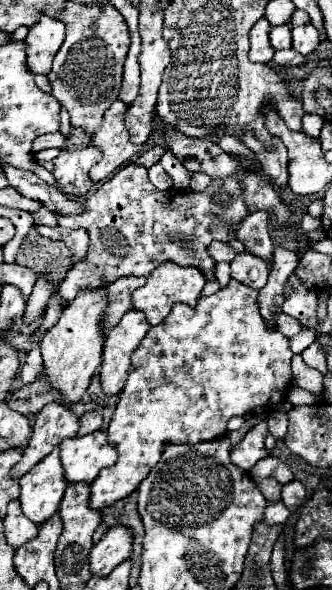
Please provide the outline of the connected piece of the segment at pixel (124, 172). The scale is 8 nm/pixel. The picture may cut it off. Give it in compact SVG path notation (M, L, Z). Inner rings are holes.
M127 164L119 168L111 178L99 184L99 188L85 202L79 214L57 214L59 226L65 228L85 228L89 232L89 252L87 256L73 264L61 282L59 294L63 300L73 300L81 288L95 288L117 280L119 276L149 276L153 268L161 262L175 262L181 266L203 268L207 280L213 278L215 260L207 256L207 244L213 240L229 242L233 234L229 224L243 220L249 212L243 204L241 188L235 178L213 180L205 192L159 192L147 176L147 168ZM217 192L225 192L229 200L219 204L215 200Z

